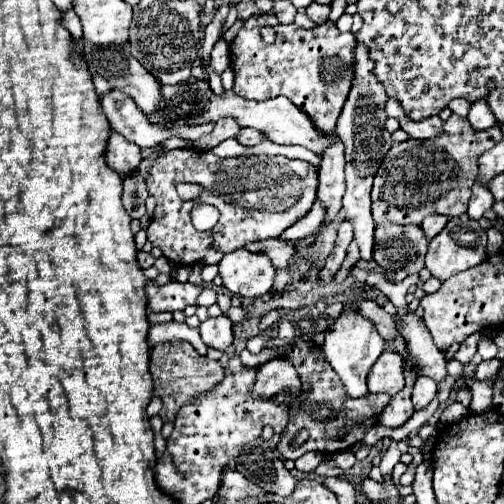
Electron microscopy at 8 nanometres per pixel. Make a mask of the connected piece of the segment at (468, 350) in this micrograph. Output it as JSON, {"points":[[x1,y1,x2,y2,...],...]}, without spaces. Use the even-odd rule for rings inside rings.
{"points":[[475,332,475,334,471,334,463,344,461,344,461,348,459,348,459,352,455,352,455,360,459,360,461,364,469,364,471,362,471,358,475,356,475,352,477,352,477,342,479,342,479,338,481,338,481,334,479,332]]}

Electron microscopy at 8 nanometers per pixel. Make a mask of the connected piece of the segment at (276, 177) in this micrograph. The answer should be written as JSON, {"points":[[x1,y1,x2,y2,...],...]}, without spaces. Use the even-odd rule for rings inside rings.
{"points":[[173,150,159,156,147,176,147,192,157,200,151,224,147,228,149,242,163,250,163,256,173,264,201,262,209,248,223,250,223,254,243,248,249,242,277,238,305,216,317,194,317,168,303,160,289,160,285,156,239,156,219,158,203,150],[197,182,203,192,195,200,183,200,175,184],[195,204,211,204,219,210,219,222,209,232,199,232,191,224,191,210]]}

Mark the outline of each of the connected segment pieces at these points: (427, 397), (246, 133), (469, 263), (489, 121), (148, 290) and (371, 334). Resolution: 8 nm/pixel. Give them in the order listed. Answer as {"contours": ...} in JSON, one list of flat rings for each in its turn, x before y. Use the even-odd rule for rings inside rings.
{"contours":[[[417,378,415,390,413,390,413,406,415,410,425,408,437,394,437,384,431,378]],[[243,128,243,130,239,130,239,134,235,136,235,140,237,140,239,144,243,144,243,146,255,146,255,144,259,144,261,140,265,140,265,136,259,134,257,130]],[[467,214,459,216,459,218,451,218,447,222,447,226,431,240,429,244,429,252,425,256,425,268,431,272,433,278,445,282,447,278,451,278,453,274,465,272,477,264,481,264,487,258,485,252,487,246,487,234,485,230,479,226,479,222,471,220]],[[475,100,471,104,471,110,469,110,467,118,469,118,469,122,471,122,471,126,475,130,487,130,487,128,491,128,497,122,485,100]],[[149,280,145,284,145,296,147,296,147,306,151,312,175,312,175,310,185,310,187,306,195,304,201,286,193,284,179,284,179,282,169,282,169,284,155,284]],[[351,302,351,306,345,306,339,314,337,320,333,320,333,324,325,330,325,344,323,344,323,354,327,358,327,362,331,364,331,368,339,374,339,378,345,384,345,390,351,398,361,398,363,394,367,394,367,384,365,378,369,374,369,368,375,364,375,360,383,354,385,350,385,342,379,336,379,332,375,330,373,322,363,318,359,314,359,310,355,310,355,302]]]}

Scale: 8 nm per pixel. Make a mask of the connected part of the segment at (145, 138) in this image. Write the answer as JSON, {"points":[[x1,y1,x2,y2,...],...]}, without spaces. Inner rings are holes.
{"points":[[111,90,101,98,103,110,111,122,111,128,123,134,129,142,135,142,139,148,151,148,165,138,179,136,179,138,201,138,203,134,211,132,213,124,205,126,181,126,181,128,165,128,153,126,147,122,147,116,137,108,137,104,123,92]]}

